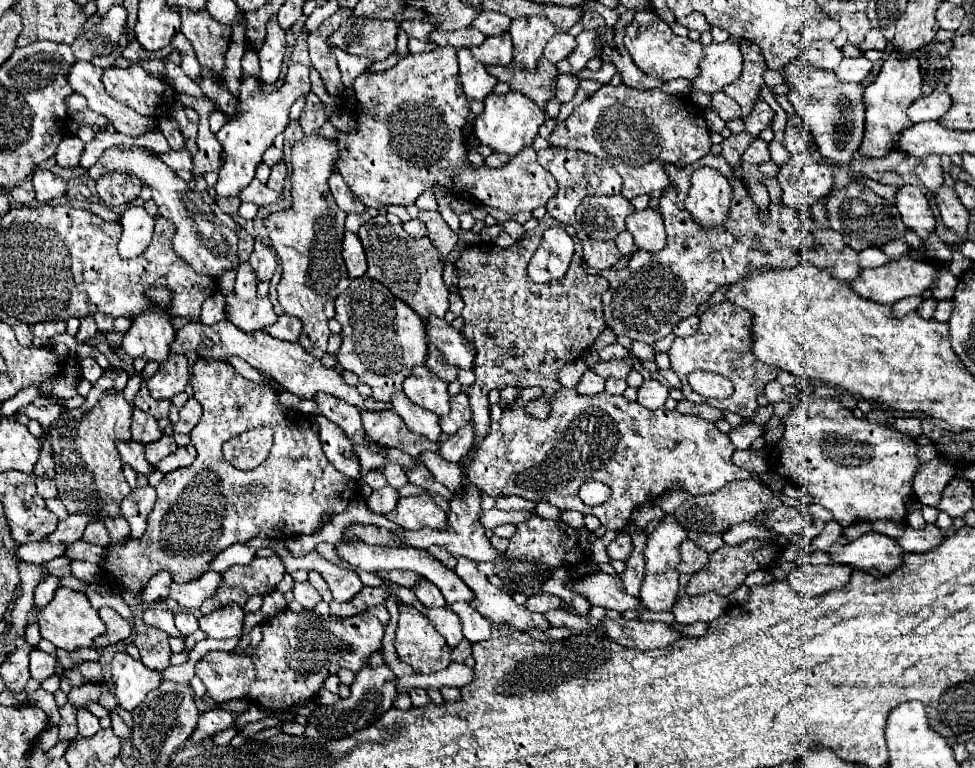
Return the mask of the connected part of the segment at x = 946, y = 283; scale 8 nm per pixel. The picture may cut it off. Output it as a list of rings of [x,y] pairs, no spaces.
[[[940,269],[940,277],[936,279],[936,285],[932,285],[932,297],[936,301],[944,301],[950,299],[954,289],[956,289],[956,277],[952,277],[952,273],[948,273],[948,269]]]

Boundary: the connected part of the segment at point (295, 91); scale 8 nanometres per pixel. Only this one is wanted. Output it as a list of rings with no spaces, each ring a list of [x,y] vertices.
[[[300,31],[292,57],[288,61],[288,71],[284,77],[284,83],[276,91],[266,91],[262,89],[260,81],[254,81],[244,75],[242,87],[240,87],[240,97],[238,97],[238,109],[234,117],[228,117],[226,125],[218,131],[218,141],[222,143],[222,149],[226,153],[226,161],[220,167],[220,177],[216,183],[216,193],[220,197],[232,197],[240,189],[248,187],[250,181],[254,179],[256,165],[262,161],[262,153],[272,145],[274,137],[282,133],[288,125],[288,113],[290,107],[296,99],[306,97],[310,93],[310,57],[308,57],[308,45],[306,45],[308,33]]]

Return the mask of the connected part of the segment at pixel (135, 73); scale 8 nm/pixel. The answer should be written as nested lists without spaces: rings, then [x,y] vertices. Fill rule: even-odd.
[[[136,63],[130,65],[130,67],[126,67],[126,69],[118,69],[118,67],[106,69],[104,75],[102,75],[102,83],[104,83],[106,93],[110,97],[114,97],[116,101],[120,101],[126,107],[132,107],[136,113],[146,115],[146,117],[152,117],[152,119],[162,119],[162,117],[170,115],[172,113],[172,107],[176,103],[176,91],[170,85],[170,81],[150,75],[148,71],[144,71]]]

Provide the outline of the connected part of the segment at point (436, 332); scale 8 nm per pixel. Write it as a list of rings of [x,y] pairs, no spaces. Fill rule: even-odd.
[[[430,315],[428,321],[424,321],[424,329],[430,343],[444,355],[450,365],[460,369],[472,369],[474,349],[464,341],[464,335],[460,331],[456,331],[450,323],[436,315]]]

